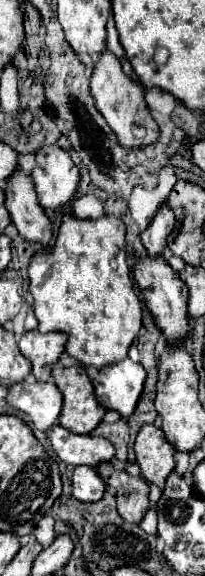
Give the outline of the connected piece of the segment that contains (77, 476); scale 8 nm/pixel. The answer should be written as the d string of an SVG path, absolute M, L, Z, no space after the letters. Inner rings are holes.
M75 466L71 482L73 482L73 498L81 502L97 502L103 498L105 484L95 470L89 470L87 466Z

